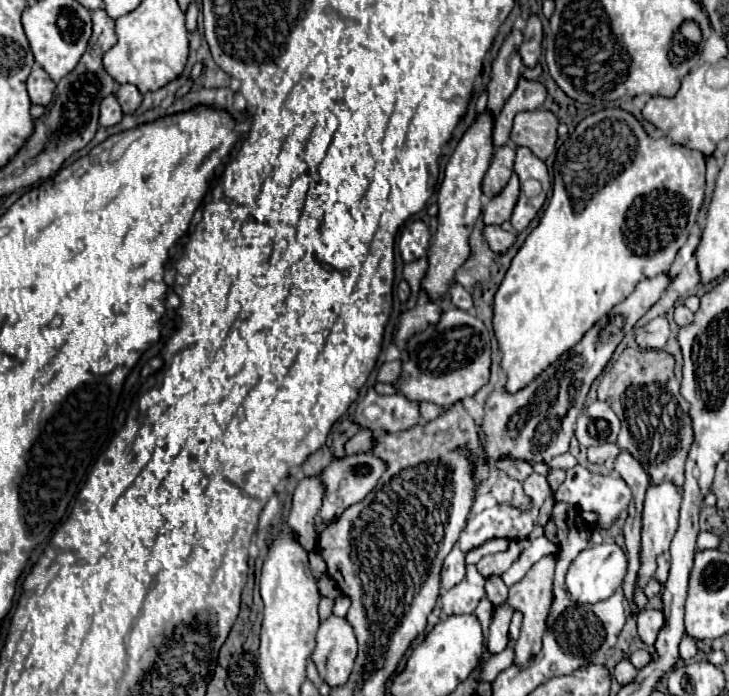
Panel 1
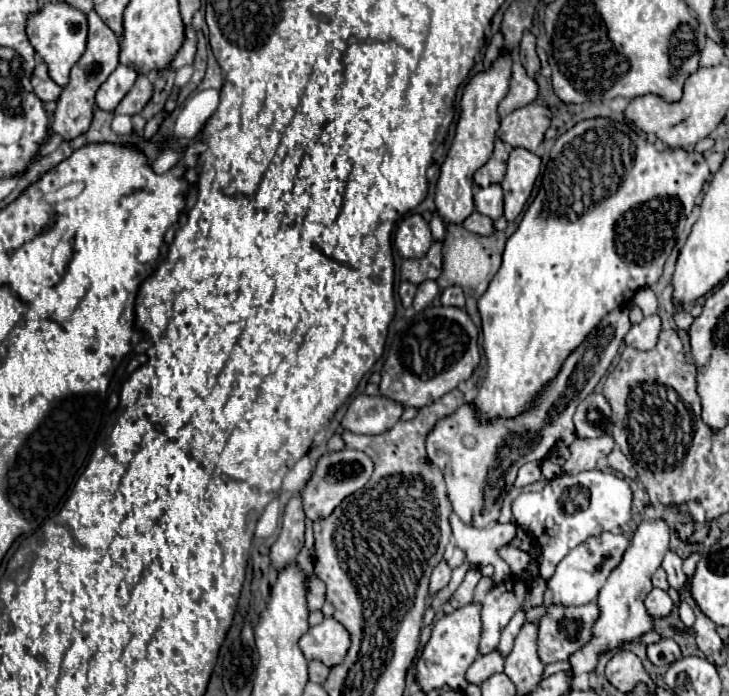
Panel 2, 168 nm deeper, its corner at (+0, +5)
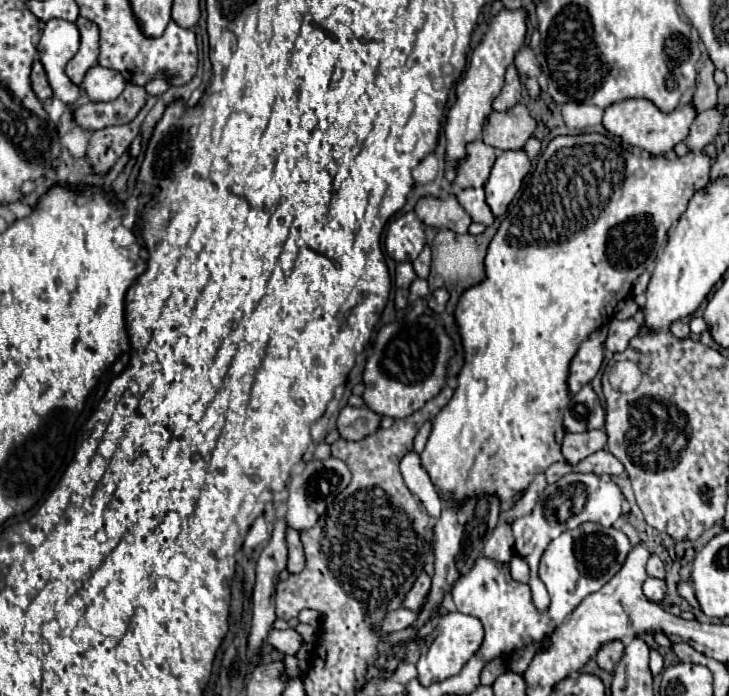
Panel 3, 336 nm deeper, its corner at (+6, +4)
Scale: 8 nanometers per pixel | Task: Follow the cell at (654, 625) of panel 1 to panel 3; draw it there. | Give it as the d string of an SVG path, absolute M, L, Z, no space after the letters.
M649 577L649 579L643 583L643 593L645 593L653 603L659 603L659 601L665 597L665 591L667 591L665 579Z

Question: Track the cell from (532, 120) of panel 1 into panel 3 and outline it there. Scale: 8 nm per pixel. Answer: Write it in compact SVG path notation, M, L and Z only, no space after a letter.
M517 103L509 111L493 111L483 131L483 143L501 151L523 149L525 141L533 135L537 123L527 107Z

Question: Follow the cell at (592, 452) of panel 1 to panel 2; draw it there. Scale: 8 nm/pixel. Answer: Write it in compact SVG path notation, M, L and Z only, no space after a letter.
M601 436L593 440L575 440L569 450L571 458L563 464L565 474L579 474L583 470L593 470L599 460L603 460L615 446L611 436Z

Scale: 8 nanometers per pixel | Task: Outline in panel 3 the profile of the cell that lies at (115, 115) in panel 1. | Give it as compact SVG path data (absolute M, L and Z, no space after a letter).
M93 65L85 73L81 87L87 91L87 97L91 101L113 101L125 89L125 79L119 71L113 71L101 65Z

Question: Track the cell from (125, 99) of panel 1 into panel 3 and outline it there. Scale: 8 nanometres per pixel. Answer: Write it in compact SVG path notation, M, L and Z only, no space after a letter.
M127 83L125 91L109 103L93 103L79 105L73 111L73 121L79 125L87 125L91 129L103 129L109 125L125 125L135 119L135 115L145 105L147 93L143 87Z

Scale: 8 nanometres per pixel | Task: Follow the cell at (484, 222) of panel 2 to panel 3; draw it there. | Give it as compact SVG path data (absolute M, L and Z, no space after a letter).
M431 195L421 197L415 205L415 213L425 225L437 229L451 229L455 233L467 233L467 227L471 225L469 215L457 203L455 195L449 195L445 199Z

